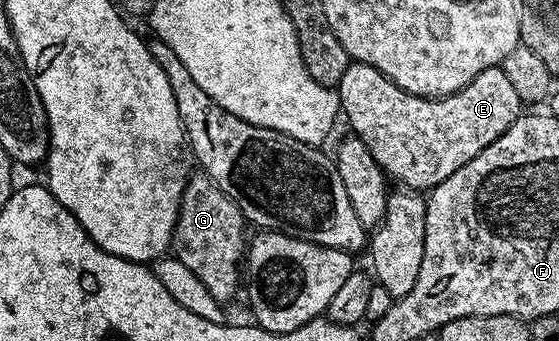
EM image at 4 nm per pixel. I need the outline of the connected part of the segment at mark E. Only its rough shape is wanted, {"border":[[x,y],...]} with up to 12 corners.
{"border":[[348,64],[339,108],[396,186],[436,189],[521,116],[502,67],[418,97]]}

